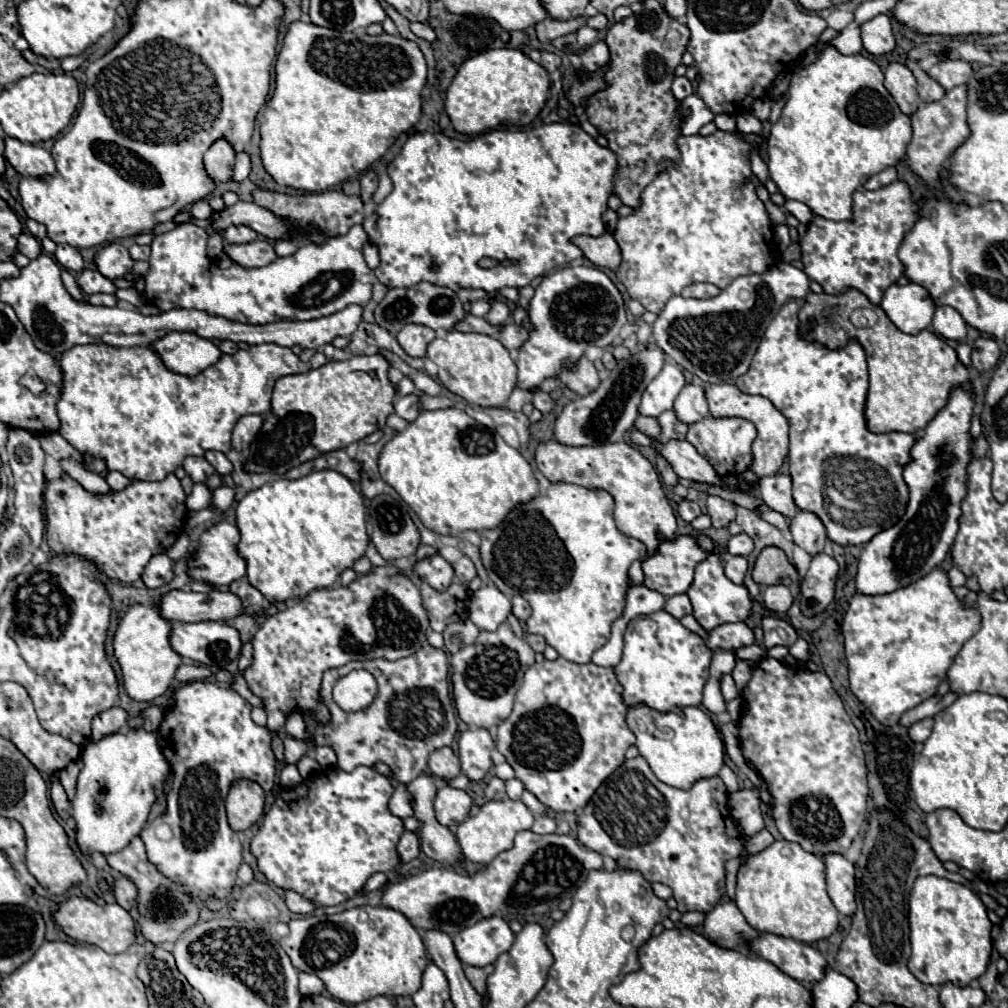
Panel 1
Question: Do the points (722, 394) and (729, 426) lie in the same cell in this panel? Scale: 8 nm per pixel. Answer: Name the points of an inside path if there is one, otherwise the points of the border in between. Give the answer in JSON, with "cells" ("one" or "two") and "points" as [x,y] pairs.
{"cells":"two","points":[[710,414],[713,417],[740,417],[755,424],[757,438],[753,441],[753,462],[750,468]]}

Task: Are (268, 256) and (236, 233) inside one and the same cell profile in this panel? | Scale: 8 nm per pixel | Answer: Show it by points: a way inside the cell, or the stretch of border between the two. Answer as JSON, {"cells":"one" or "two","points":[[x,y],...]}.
{"cells":"two","points":[[224,242],[232,244],[245,244],[251,243],[251,241],[256,241],[261,238]]}

